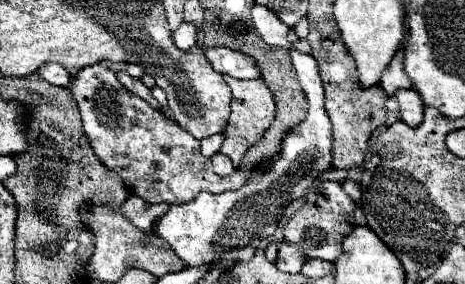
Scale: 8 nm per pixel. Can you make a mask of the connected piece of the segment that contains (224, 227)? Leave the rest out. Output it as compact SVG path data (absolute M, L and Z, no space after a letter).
M291 49L291 61L305 91L309 109L307 117L283 137L281 155L271 161L265 171L255 171L241 189L221 195L199 193L197 199L189 203L171 205L157 223L155 231L191 267L201 263L217 265L225 261L249 261L255 249L275 233L287 205L297 197L301 199L313 183L331 169L333 129L323 103L323 83L317 71L317 61L295 49Z

